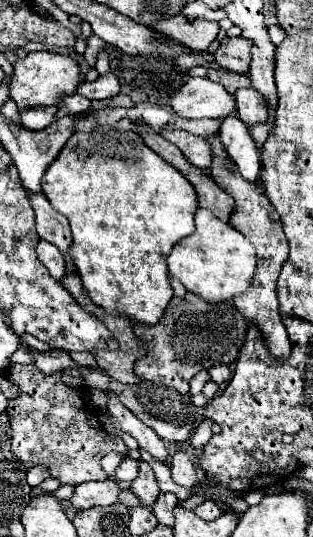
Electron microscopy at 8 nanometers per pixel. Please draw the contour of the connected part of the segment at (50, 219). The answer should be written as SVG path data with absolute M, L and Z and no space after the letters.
M28 192L28 200L36 212L36 230L38 230L40 238L44 238L60 248L60 252L66 256L66 272L72 272L72 260L68 256L68 246L72 242L72 234L70 234L68 220L52 208L52 204L44 196L44 192Z

